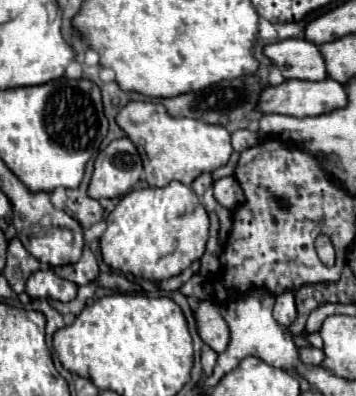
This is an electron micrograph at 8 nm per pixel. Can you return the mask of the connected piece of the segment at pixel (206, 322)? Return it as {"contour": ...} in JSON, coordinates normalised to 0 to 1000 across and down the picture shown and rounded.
{"contour":[[[565,760],[559,780],[548,790],[548,806],[553,806],[553,831],[559,831],[565,856],[604,891],[632,886],[638,866],[643,866],[643,831],[638,831],[632,806],[615,790],[610,765],[598,765],[598,760]]]}

